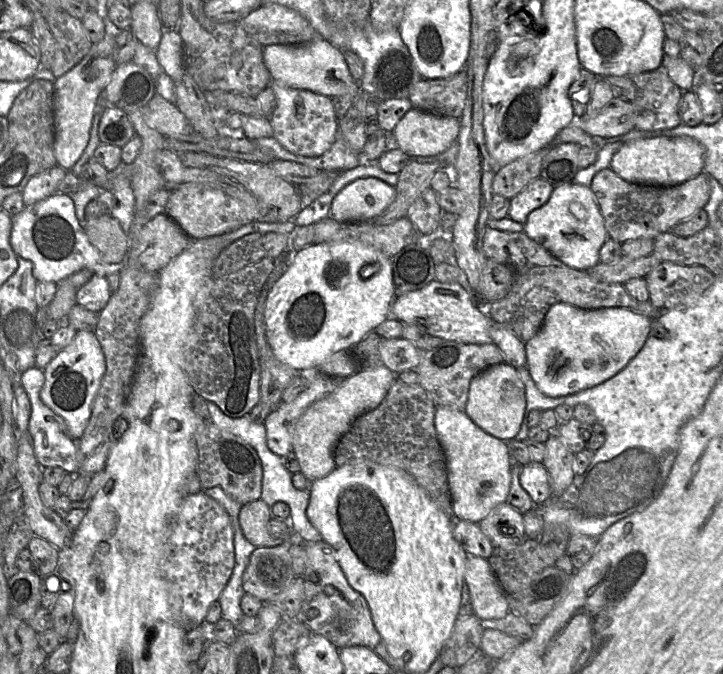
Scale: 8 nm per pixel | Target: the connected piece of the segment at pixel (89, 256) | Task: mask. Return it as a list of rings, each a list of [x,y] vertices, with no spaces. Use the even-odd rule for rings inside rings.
[[[53,193],[11,218],[10,244],[17,256],[33,264],[36,281],[60,283],[82,269],[106,277],[122,269],[122,263],[107,263],[102,259],[77,219],[74,201],[67,194]]]

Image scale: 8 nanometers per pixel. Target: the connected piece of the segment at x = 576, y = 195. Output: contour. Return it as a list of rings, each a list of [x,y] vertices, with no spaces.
[[[575,182],[555,186],[548,202],[530,213],[524,232],[565,265],[579,270],[600,262],[599,251],[608,238],[595,194],[590,186]]]

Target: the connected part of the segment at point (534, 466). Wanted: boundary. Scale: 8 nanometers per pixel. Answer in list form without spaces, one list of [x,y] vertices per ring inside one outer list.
[[[531,461],[523,466],[520,483],[536,506],[544,504],[552,496],[549,474],[542,463]]]

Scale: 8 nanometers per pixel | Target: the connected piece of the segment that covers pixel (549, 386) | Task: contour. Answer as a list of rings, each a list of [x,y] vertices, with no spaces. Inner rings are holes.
[[[556,303],[538,333],[525,342],[526,367],[537,388],[556,398],[597,386],[623,370],[644,346],[652,319],[620,307],[585,310]]]

